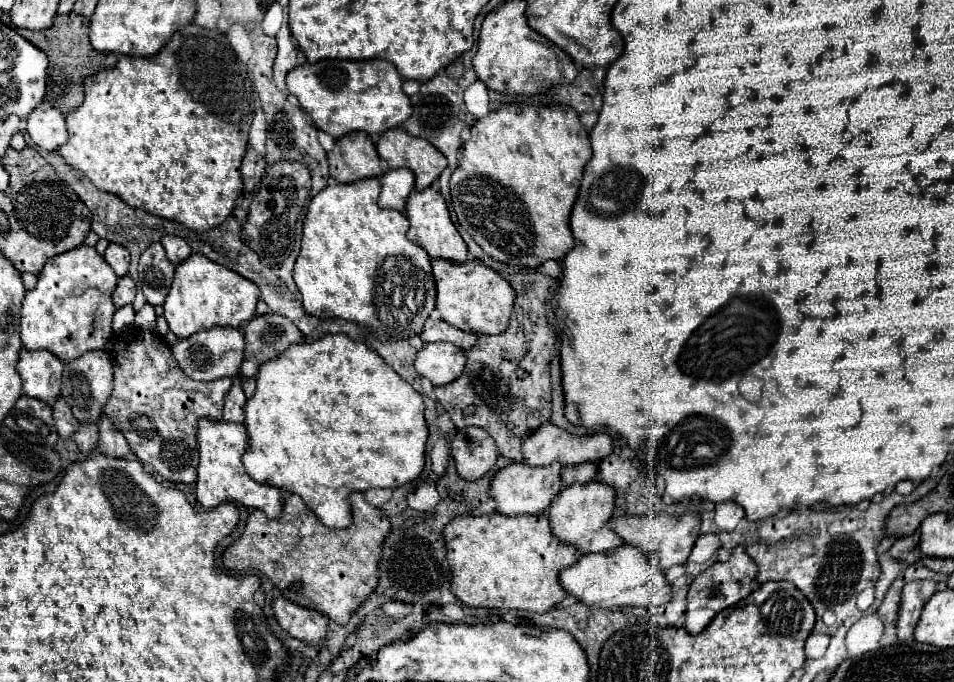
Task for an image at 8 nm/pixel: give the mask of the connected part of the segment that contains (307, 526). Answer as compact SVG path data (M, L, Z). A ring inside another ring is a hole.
M351 492L349 504L353 520L343 530L327 528L297 494L283 498L281 518L269 520L261 510L253 510L243 534L225 548L223 566L227 570L255 568L271 578L287 600L319 610L337 624L347 624L353 610L377 586L381 544L391 530L389 518L379 508L369 506L361 492Z

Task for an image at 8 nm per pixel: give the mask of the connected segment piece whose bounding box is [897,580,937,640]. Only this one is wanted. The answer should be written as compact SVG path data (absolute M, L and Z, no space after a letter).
M933 580L923 582L907 582L901 590L899 618L897 618L897 636L899 640L909 640L913 636L913 628L921 616L925 602L933 596L937 586Z

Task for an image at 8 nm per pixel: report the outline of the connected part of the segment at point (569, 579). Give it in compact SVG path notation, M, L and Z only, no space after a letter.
M619 546L601 554L583 554L579 560L559 572L559 584L585 606L627 608L627 606L661 606L671 598L671 586L665 582L657 562L633 546Z

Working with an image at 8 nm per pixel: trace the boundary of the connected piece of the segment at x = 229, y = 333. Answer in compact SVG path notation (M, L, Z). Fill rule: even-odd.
M215 326L203 332L197 332L189 338L177 340L169 350L175 356L179 368L193 380L219 380L219 378L233 378L237 376L243 360L243 348L245 348L245 338L239 328L231 326Z

